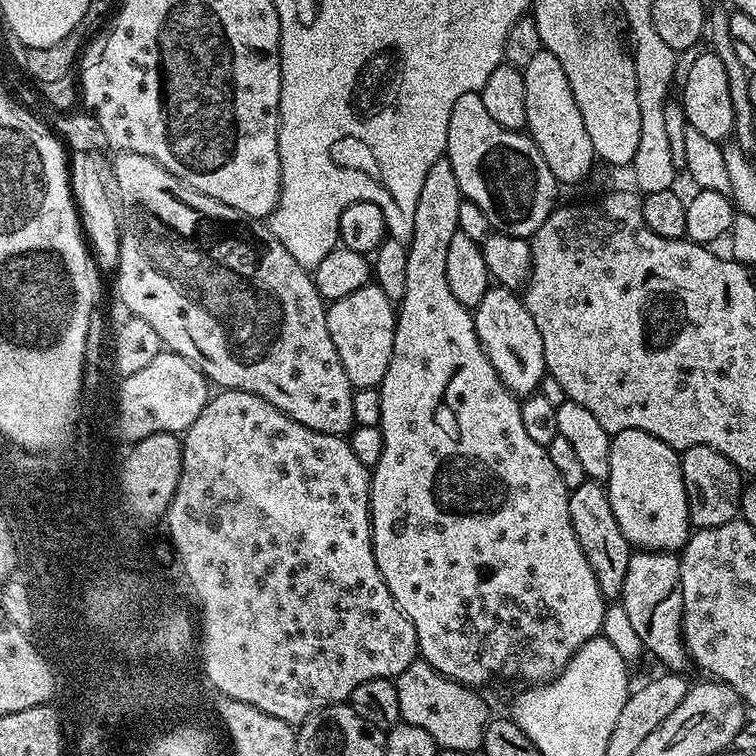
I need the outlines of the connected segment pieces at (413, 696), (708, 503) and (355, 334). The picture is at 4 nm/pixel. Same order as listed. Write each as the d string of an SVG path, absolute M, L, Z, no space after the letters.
M419 658L412 661L402 675L395 677L400 720L421 727L430 734L437 749L448 752L476 752L483 746L488 723L488 704L479 691L465 687L438 674Z
M690 446L680 452L682 482L686 486L688 503L688 523L693 529L713 528L740 516L740 493L742 473L739 468L716 448L710 446Z
M369 282L327 305L330 338L334 338L338 358L356 390L379 386L392 357L388 353L388 328L380 328L380 300L376 300L378 288L375 282Z

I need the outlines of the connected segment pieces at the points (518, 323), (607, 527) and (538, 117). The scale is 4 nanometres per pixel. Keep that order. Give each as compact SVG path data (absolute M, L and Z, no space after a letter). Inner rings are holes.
M492 286L474 309L474 315L478 342L498 378L502 378L504 385L517 397L535 393L546 375L542 334L538 334L538 326L534 326L534 318L530 318L523 299L513 289Z
M585 479L582 486L569 491L568 501L574 538L578 538L578 546L582 546L582 554L586 554L590 570L594 570L598 590L602 590L605 601L615 601L622 594L622 582L626 582L626 566L630 566L634 549L622 534L622 530L618 530L618 518L614 518L614 510L610 510L607 487L603 483Z
M542 50L534 54L522 71L526 86L526 132L538 146L542 158L546 158L550 174L554 174L560 186L586 179L597 155L590 134L586 134L582 110L578 110L578 102L574 102L574 90L570 90L570 82L566 82L566 70L562 70L554 54Z

